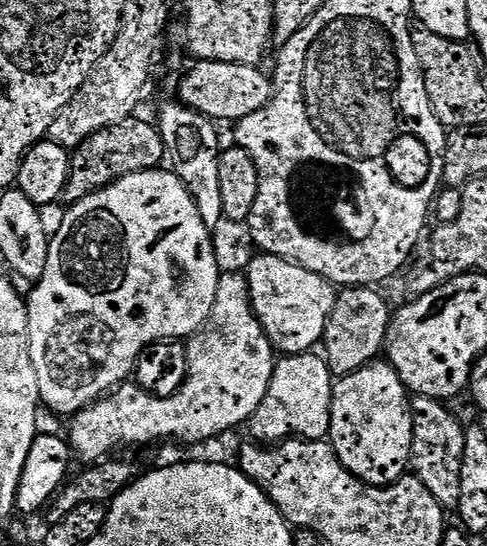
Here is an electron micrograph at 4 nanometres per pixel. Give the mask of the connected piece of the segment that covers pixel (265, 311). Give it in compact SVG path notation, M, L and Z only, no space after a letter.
M267 254L251 258L244 274L251 310L275 354L282 357L303 356L310 347L321 342L330 308L330 297L324 294L326 289L320 284L323 282L316 281L318 283L312 285L312 279L295 264Z

